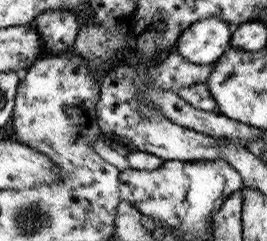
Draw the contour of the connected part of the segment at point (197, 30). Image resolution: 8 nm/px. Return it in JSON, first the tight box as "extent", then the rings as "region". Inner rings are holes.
{"extent":[175,18,232,64],"region":[[[204,18],[180,34],[175,50],[193,64],[215,63],[230,48],[232,32],[226,20]]]}

